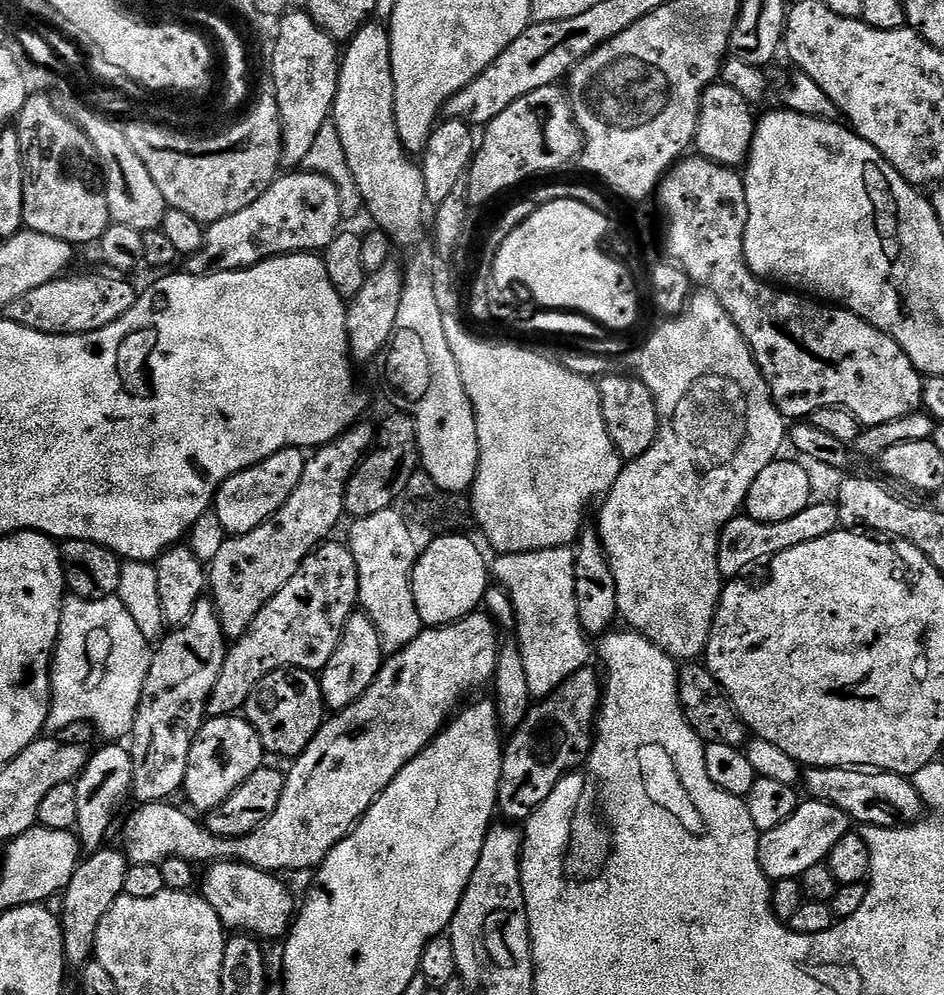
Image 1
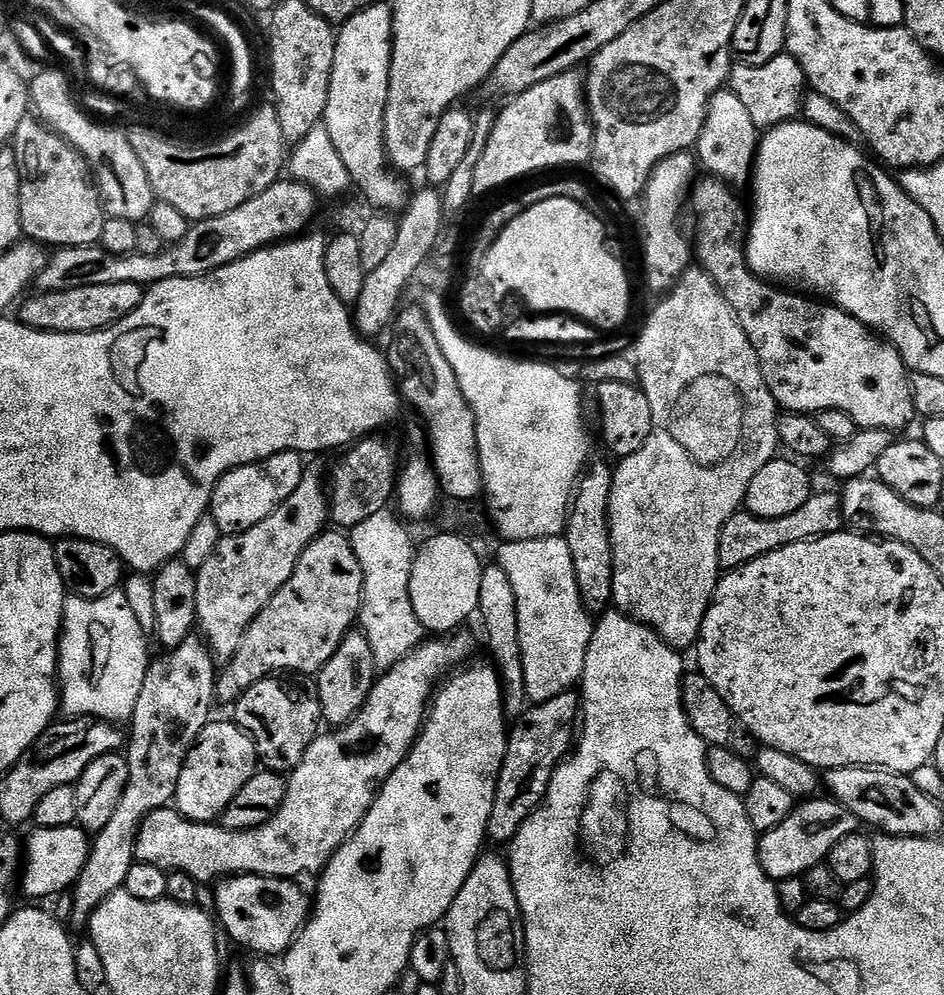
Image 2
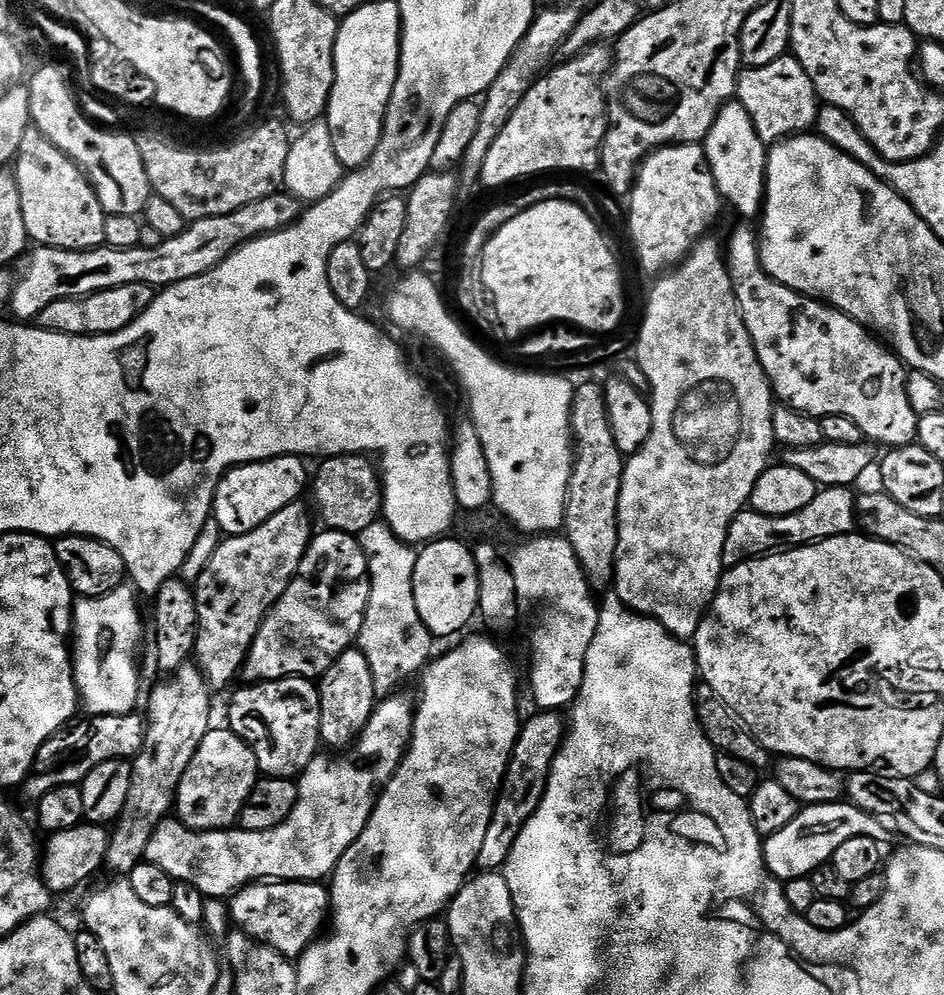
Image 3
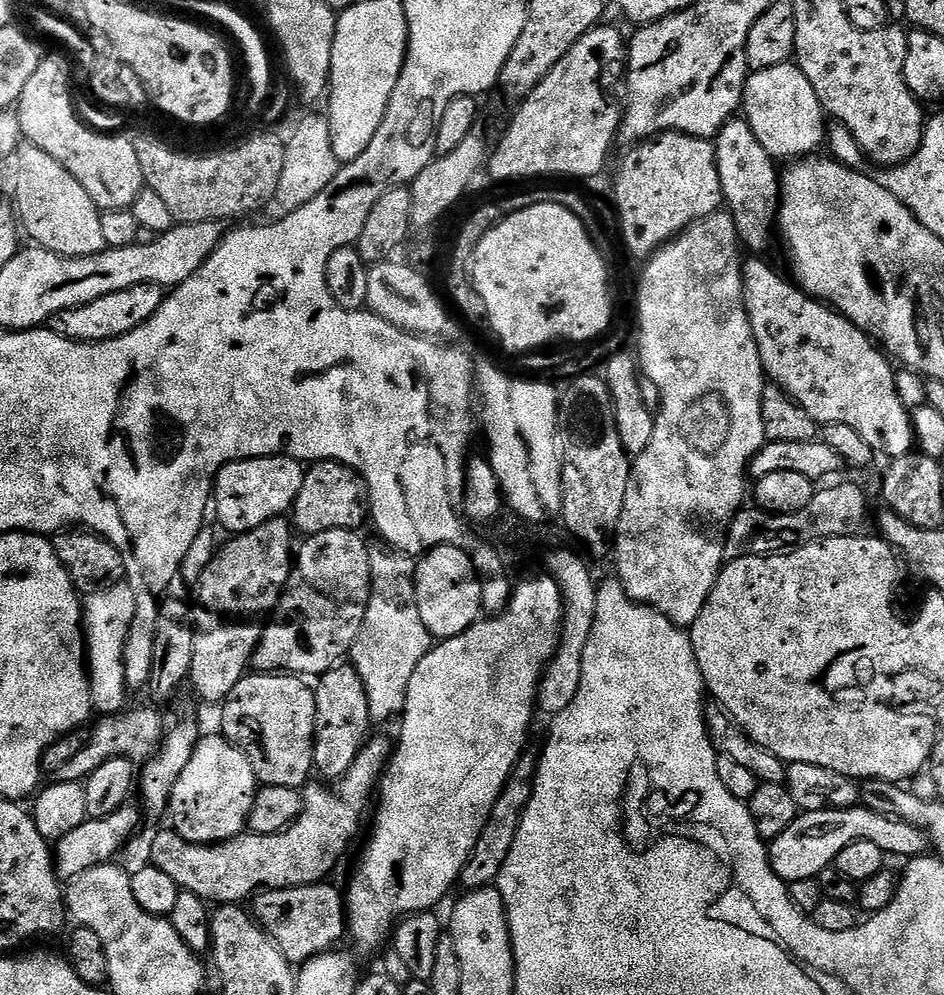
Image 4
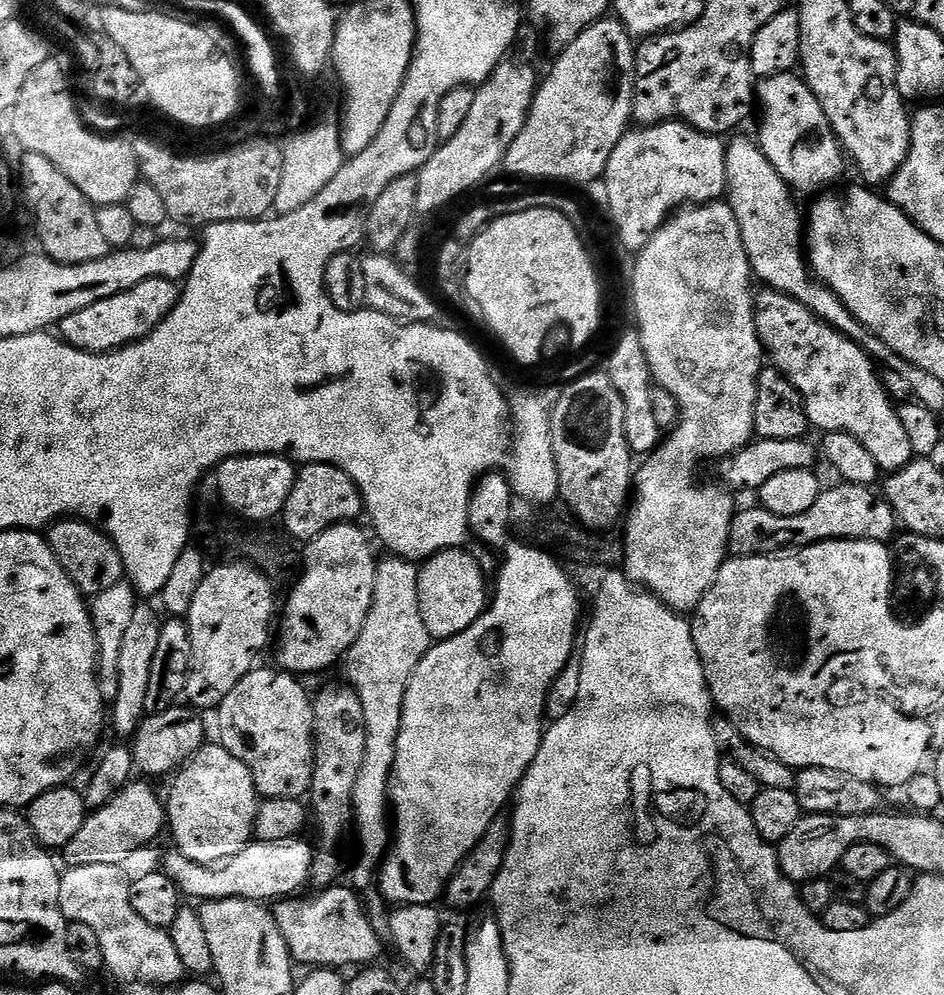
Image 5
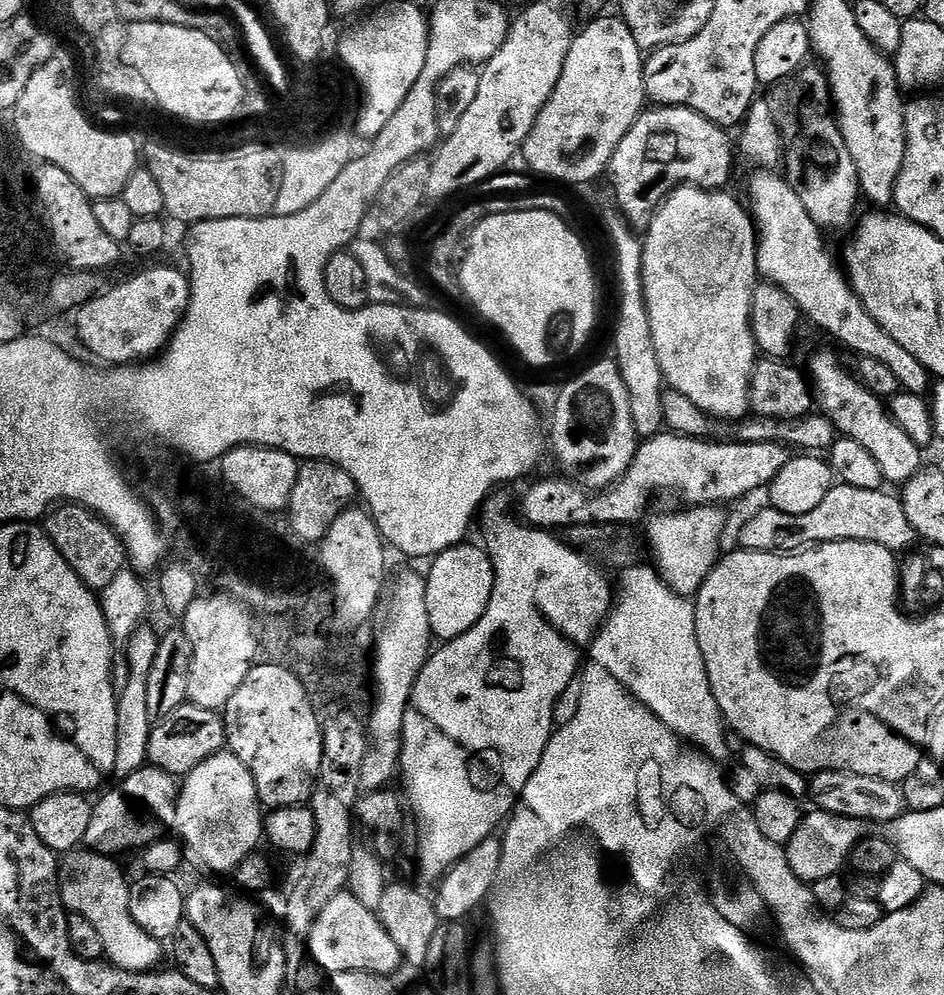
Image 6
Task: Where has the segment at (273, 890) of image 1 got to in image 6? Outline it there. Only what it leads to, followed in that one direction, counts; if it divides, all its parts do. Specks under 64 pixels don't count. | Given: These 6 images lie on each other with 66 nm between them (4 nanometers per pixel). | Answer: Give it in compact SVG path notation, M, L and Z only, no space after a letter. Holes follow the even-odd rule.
M350 890L338 893L318 914L306 937L306 952L328 974L337 972L370 972L375 976L392 978L405 963L404 955L394 946L390 934L382 926L379 915L363 904Z

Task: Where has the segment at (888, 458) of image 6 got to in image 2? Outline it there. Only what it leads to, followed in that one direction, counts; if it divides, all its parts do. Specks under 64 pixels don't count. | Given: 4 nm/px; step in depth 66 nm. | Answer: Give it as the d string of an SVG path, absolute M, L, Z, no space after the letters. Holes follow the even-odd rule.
M715 178L697 179L690 193L690 208L696 215L694 256L699 267L710 274L718 290L736 311L746 338L754 346L768 383L768 389L777 405L788 412L815 414L833 408L854 418L857 429L881 428L893 434L917 419L910 394L910 369L898 350L872 329L858 322L849 312L844 312L828 302L817 302L804 294L773 286L756 276L748 266L746 237L750 223L746 204L735 196L733 189Z

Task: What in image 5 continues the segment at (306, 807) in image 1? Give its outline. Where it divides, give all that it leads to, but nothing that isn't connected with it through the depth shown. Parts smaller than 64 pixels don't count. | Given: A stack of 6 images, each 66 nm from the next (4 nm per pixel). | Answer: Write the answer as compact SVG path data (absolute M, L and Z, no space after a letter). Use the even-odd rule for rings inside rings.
M304 838L291 840L253 839L247 846L219 864L199 864L178 850L164 856L163 871L175 882L185 897L193 896L196 902L218 898L246 898L261 902L275 902L299 893L312 875L314 848Z

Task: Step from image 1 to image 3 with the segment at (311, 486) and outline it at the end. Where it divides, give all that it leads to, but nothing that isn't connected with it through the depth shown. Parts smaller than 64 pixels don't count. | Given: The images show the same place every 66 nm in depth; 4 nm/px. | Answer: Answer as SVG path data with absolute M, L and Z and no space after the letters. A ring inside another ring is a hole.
M297 502L278 510L274 518L266 518L250 534L221 539L201 576L195 580L198 622L194 663L209 689L224 688L241 675L244 658L262 622L296 576L314 535L314 516L305 504Z

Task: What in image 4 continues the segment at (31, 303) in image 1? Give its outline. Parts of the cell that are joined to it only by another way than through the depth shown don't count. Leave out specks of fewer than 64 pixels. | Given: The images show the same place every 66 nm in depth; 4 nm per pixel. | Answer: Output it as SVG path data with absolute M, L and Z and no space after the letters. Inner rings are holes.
M139 284L130 286L130 290L118 290L114 294L106 294L102 298L94 298L94 302L83 304L77 308L67 308L54 314L50 321L50 330L67 340L79 340L97 344L110 338L118 338L146 322L162 306L165 289L159 284Z

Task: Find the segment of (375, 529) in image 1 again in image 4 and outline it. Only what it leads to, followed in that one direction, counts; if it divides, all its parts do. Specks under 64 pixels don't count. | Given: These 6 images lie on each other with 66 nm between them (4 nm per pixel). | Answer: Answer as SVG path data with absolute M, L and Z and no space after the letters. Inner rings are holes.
M387 546L373 547L370 551L372 593L362 630L350 653L350 663L356 669L362 686L366 686L366 698L372 720L392 720L404 711L406 694L414 670L428 651L434 647L434 637L426 630L422 614L418 614L416 601L417 561L405 552Z

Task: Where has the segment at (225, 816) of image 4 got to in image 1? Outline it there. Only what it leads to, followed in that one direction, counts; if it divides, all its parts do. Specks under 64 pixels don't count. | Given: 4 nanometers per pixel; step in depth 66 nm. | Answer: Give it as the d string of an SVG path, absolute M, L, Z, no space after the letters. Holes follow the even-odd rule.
M243 715L213 716L205 719L200 733L194 738L190 746L190 758L186 766L186 778L182 796L185 796L200 814L207 814L211 808L217 808L254 770L265 767L266 753L262 742L258 738L258 730L250 726Z

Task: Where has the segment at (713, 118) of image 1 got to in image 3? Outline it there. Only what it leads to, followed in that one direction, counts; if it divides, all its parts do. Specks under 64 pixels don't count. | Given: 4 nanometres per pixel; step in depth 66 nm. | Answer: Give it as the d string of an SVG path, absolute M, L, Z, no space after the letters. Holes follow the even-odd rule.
M738 102L723 104L718 118L714 118L714 126L710 126L702 143L710 174L720 191L721 201L727 207L729 204L738 215L755 221L764 207L768 148L764 140L758 138L758 130L754 130L754 121L750 114L746 114L746 106Z

